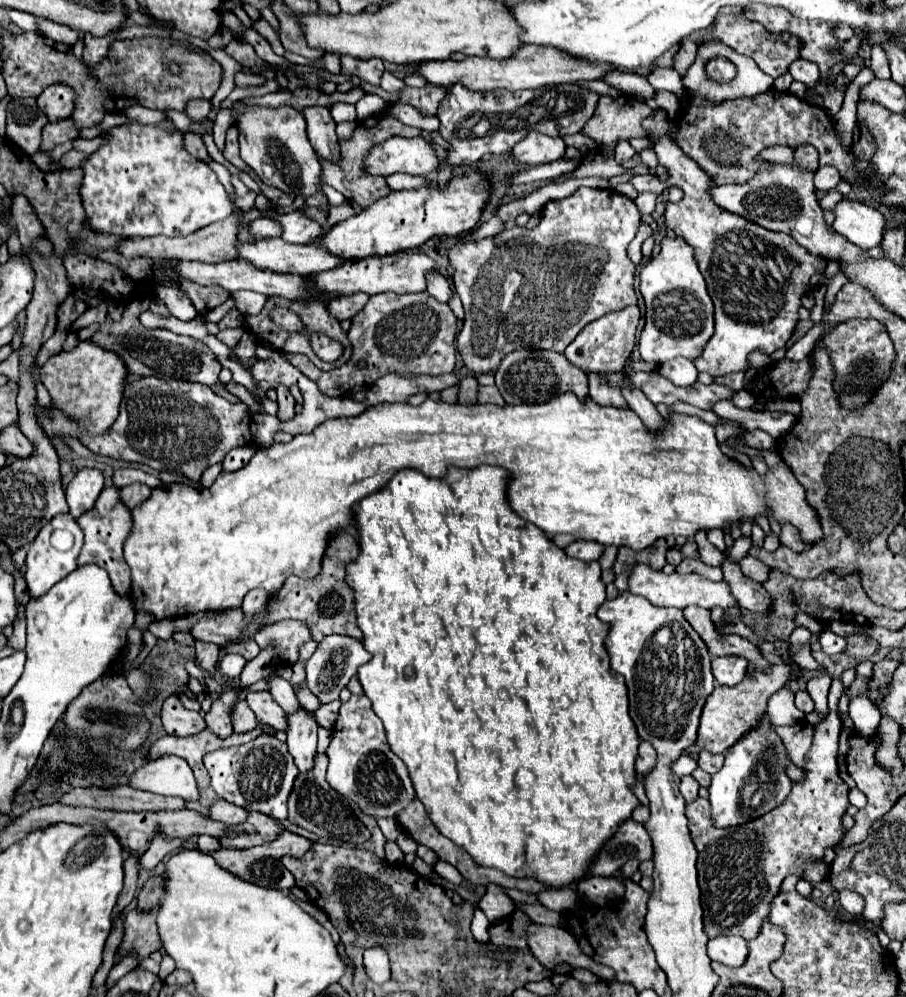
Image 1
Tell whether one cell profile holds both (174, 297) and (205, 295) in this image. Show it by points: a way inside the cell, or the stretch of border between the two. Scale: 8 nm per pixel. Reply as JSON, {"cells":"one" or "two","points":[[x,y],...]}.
{"cells":"two","points":[[178,281],[179,287],[190,297],[190,302],[192,302],[198,314]]}

